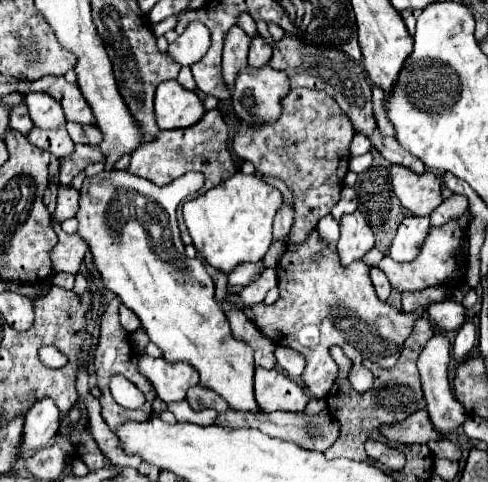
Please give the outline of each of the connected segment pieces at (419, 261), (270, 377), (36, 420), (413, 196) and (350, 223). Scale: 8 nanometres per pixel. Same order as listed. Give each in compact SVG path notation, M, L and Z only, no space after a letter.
M463 213L459 219L451 219L447 227L433 227L427 235L427 241L423 241L423 247L415 261L409 263L397 263L389 257L385 257L377 267L387 275L391 281L391 287L399 293L407 291L423 291L427 287L457 287L461 285L461 273L459 273L459 247L463 245L467 237L467 225L471 221L471 213Z
M255 369L255 401L263 413L289 411L299 413L305 409L309 397L289 377L277 373L277 369Z
M39 399L25 417L23 453L33 453L41 447L47 447L59 429L61 429L59 407L55 407L53 399Z
M393 165L391 167L391 183L393 193L401 201L401 205L415 215L429 215L443 199L441 199L441 181L433 173L415 175L407 167Z
M355 211L341 219L341 239L337 243L337 251L339 251L339 259L343 267L351 265L353 261L363 259L363 255L373 245L375 245L373 231L367 225L361 211Z

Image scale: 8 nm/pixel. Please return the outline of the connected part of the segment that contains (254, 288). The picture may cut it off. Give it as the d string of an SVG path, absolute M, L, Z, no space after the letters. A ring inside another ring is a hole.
M267 269L255 283L251 285L245 285L241 291L239 291L239 299L243 305L257 305L265 299L265 293L277 285L277 275L275 275L275 269Z

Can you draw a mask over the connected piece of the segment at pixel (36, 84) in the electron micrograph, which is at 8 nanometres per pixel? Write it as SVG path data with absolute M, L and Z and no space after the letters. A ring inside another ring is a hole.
M45 75L43 79L37 79L37 81L17 79L15 91L19 91L19 93L43 91L43 93L51 95L55 101L61 103L67 121L95 123L91 107L85 103L79 87L75 83L67 83L63 77L49 77L49 75Z

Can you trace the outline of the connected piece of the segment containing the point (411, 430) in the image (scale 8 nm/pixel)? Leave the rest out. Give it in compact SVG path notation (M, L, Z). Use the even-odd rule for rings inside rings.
M415 411L405 421L383 425L379 431L393 443L427 443L431 439L441 439L441 435L433 429L427 411Z

